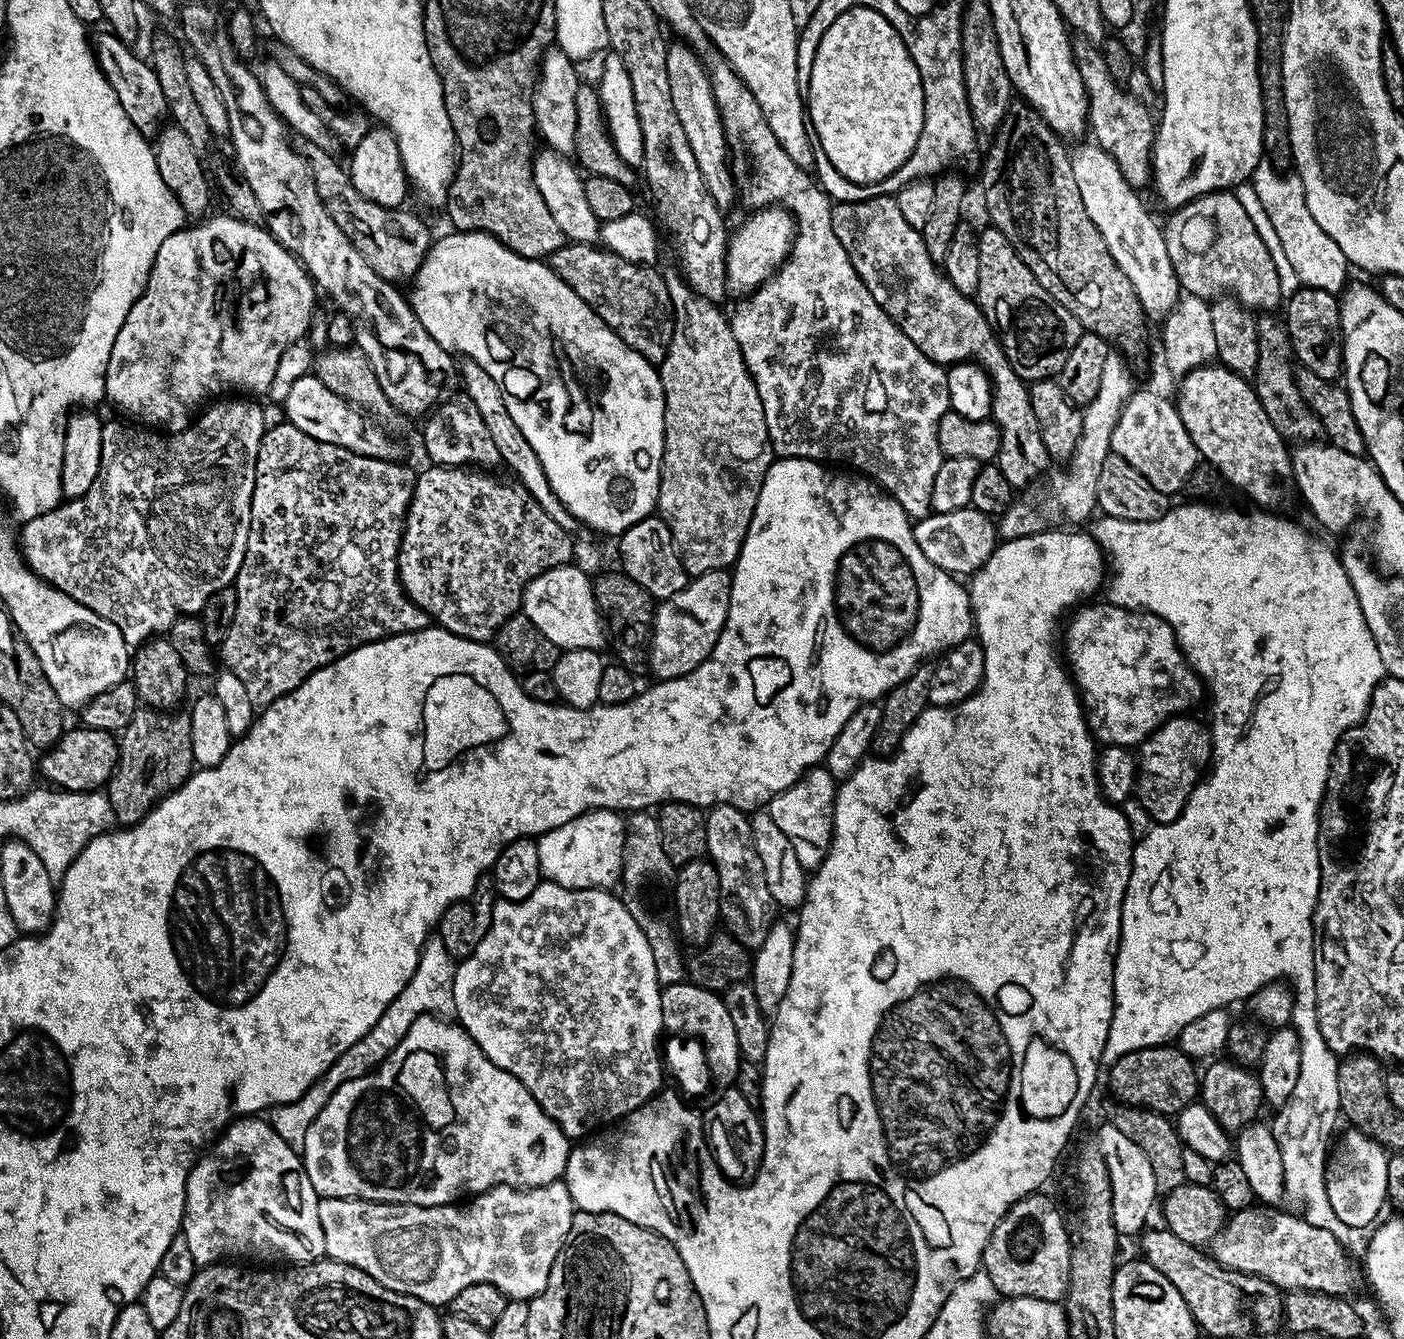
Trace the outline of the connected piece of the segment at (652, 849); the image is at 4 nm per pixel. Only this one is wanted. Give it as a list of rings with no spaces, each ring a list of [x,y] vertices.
[[[648,810],[631,813],[626,820],[626,847],[624,850],[624,871],[622,873],[623,887],[626,886],[628,889],[622,892],[622,899],[626,910],[638,922],[642,934],[646,934],[646,942],[650,942],[650,954],[654,954],[654,970],[661,985],[681,983],[686,976],[686,960],[683,955],[680,957],[681,945],[678,943],[678,936],[673,925],[669,921],[667,924],[666,921],[659,920],[640,901],[640,891],[647,886],[648,880],[671,881],[673,876],[674,867],[663,849],[657,817]]]

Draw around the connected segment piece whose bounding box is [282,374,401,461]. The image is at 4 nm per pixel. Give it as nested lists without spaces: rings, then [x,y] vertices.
[[[314,374],[298,378],[290,394],[286,394],[282,405],[285,421],[302,430],[302,434],[310,434],[310,438],[318,442],[349,448],[352,452],[379,460],[401,459],[398,441],[391,440],[379,428],[381,425],[375,419],[369,418],[361,409],[349,404],[338,394],[334,394],[334,390],[328,389]]]

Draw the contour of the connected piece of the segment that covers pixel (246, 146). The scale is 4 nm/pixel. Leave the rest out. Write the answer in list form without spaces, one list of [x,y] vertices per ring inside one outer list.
[[[186,4],[179,11],[178,21],[179,20],[180,20],[180,28],[181,28],[182,31],[184,31],[184,36],[185,37],[183,36],[183,39],[186,41],[186,44],[187,44],[186,39],[188,39],[189,46],[193,48],[193,50],[191,50],[191,51],[193,53],[195,53],[195,55],[197,57],[199,57],[199,60],[201,60],[205,64],[206,70],[209,71],[209,74],[210,74],[211,78],[213,78],[214,86],[218,90],[218,94],[222,94],[222,102],[224,102],[226,104],[226,114],[228,115],[227,139],[229,141],[232,140],[232,148],[233,148],[234,151],[236,151],[236,160],[234,160],[235,167],[239,168],[239,170],[242,174],[246,174],[246,182],[250,182],[250,187],[254,190],[254,198],[258,198],[258,206],[260,207],[261,213],[263,213],[263,215],[266,217],[266,220],[267,220],[267,216],[268,216],[268,221],[266,221],[266,227],[267,227],[268,231],[271,232],[272,235],[276,237],[276,240],[277,240],[277,242],[279,242],[279,244],[284,245],[284,247],[287,248],[288,251],[291,252],[292,255],[295,256],[296,259],[299,260],[301,264],[303,264],[304,271],[307,272],[309,276],[311,276],[313,285],[315,285],[315,287],[317,289],[319,289],[319,291],[321,293],[323,293],[323,295],[324,295],[324,292],[325,292],[325,294],[328,295],[329,298],[332,299],[334,303],[336,303],[335,307],[337,309],[339,309],[339,311],[346,313],[346,315],[351,318],[352,325],[354,326],[354,334],[356,335],[355,347],[360,348],[362,350],[362,354],[366,354],[366,358],[370,358],[370,366],[374,366],[374,374],[378,378],[378,386],[382,386],[382,394],[386,394],[386,398],[388,399],[388,401],[390,401],[390,403],[393,406],[395,406],[397,413],[403,414],[403,412],[409,412],[409,414],[412,415],[412,416],[418,415],[419,412],[421,412],[421,414],[427,413],[429,411],[429,409],[431,409],[433,407],[433,405],[435,405],[437,403],[437,401],[439,401],[441,399],[440,387],[442,387],[443,384],[450,383],[451,380],[452,380],[452,376],[453,376],[453,380],[454,380],[454,356],[453,356],[453,353],[449,352],[447,348],[442,347],[438,342],[434,342],[434,338],[430,338],[430,334],[426,334],[426,330],[422,326],[422,322],[418,322],[418,318],[414,314],[414,310],[412,309],[411,303],[409,303],[409,301],[406,299],[405,293],[404,293],[404,296],[403,296],[403,294],[400,293],[398,289],[396,289],[396,288],[399,288],[399,287],[397,287],[397,285],[395,283],[393,283],[393,281],[383,280],[381,276],[379,276],[378,274],[374,274],[374,270],[370,270],[370,266],[366,262],[366,258],[362,258],[362,254],[358,254],[358,250],[350,242],[350,238],[346,238],[346,234],[342,234],[342,230],[338,230],[338,226],[337,226],[337,224],[335,224],[334,218],[330,218],[330,214],[326,214],[326,206],[322,206],[322,198],[318,198],[318,189],[317,189],[317,187],[314,186],[314,178],[310,174],[310,166],[308,165],[308,163],[305,162],[305,160],[303,158],[301,158],[300,153],[296,151],[296,149],[294,147],[294,144],[293,144],[293,141],[291,139],[288,141],[288,135],[290,135],[289,129],[286,127],[286,125],[285,125],[284,121],[281,119],[281,117],[279,115],[277,115],[275,110],[270,106],[270,102],[266,98],[266,94],[264,93],[264,91],[262,90],[262,86],[260,85],[259,75],[257,75],[257,73],[255,71],[251,72],[251,70],[248,69],[248,68],[251,68],[251,67],[249,67],[249,65],[247,63],[245,63],[245,61],[241,60],[239,54],[235,52],[235,48],[231,44],[231,39],[228,36],[228,30],[227,30],[225,21],[222,19],[222,16],[221,16],[221,20],[220,20],[219,14],[216,13],[215,10],[212,9],[211,6],[208,5],[208,4],[190,4],[188,6]]]

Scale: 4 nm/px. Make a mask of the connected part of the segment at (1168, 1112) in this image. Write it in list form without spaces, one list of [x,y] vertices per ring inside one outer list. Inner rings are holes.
[[[1171,1043],[1154,1044],[1130,1054],[1122,1054],[1122,1058],[1115,1060],[1107,1071],[1108,1084],[1120,1099],[1117,1101],[1129,1108],[1145,1108],[1172,1118],[1187,1104],[1197,1103],[1200,1095],[1201,1073],[1197,1061],[1182,1054],[1180,1047]]]

